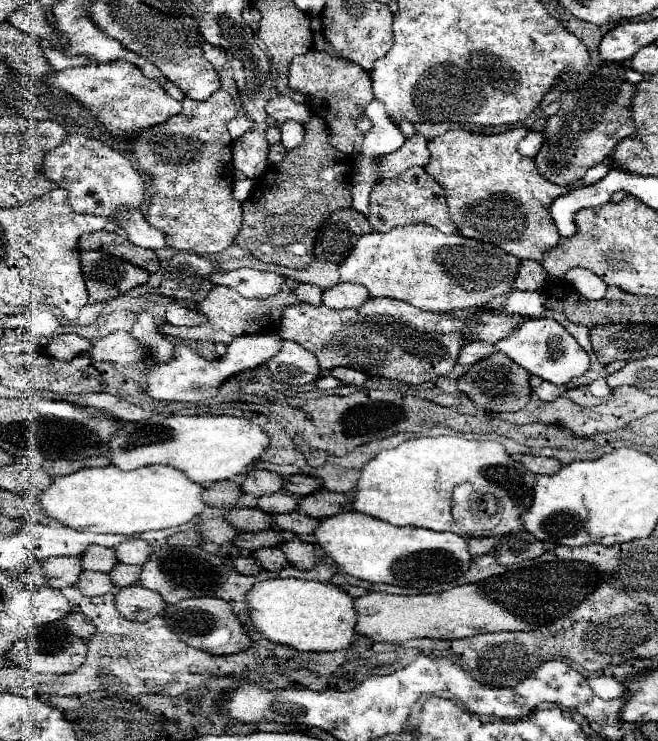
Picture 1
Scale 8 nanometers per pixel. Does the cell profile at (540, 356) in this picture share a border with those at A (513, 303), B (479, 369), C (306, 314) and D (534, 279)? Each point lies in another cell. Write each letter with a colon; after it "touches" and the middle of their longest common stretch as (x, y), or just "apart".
A: touches (533, 317)
B: touches (506, 357)
C: touches (460, 352)
D: apart

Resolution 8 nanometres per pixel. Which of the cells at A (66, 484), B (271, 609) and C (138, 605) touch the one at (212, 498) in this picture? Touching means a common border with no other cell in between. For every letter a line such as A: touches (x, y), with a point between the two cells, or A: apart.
A: touches (202, 498)
B: apart
C: apart

